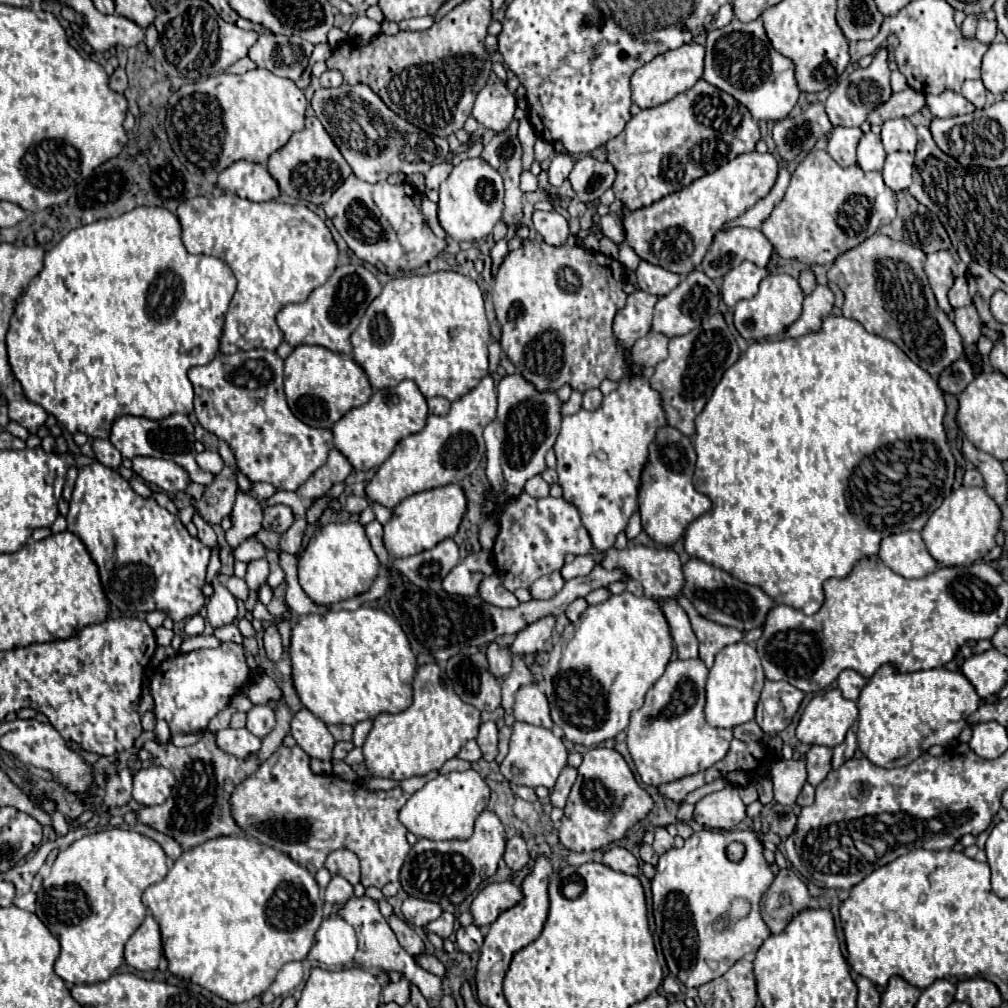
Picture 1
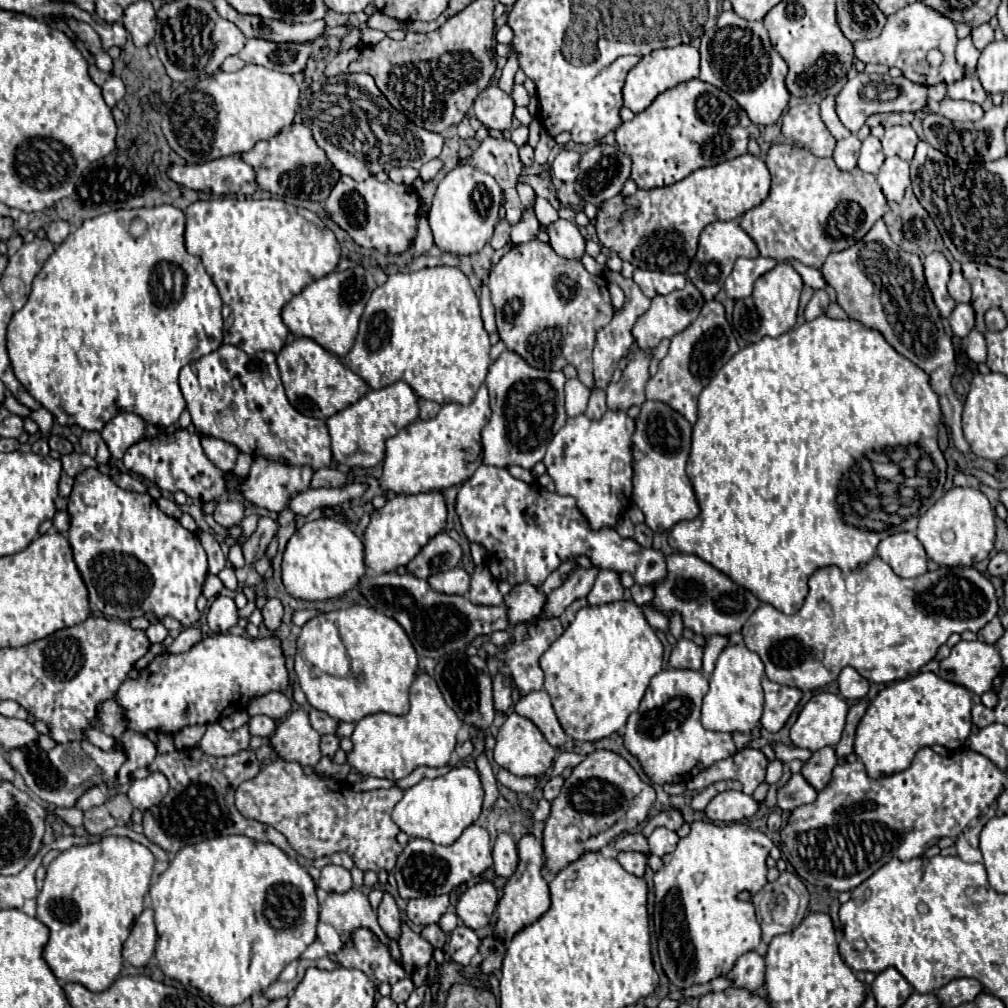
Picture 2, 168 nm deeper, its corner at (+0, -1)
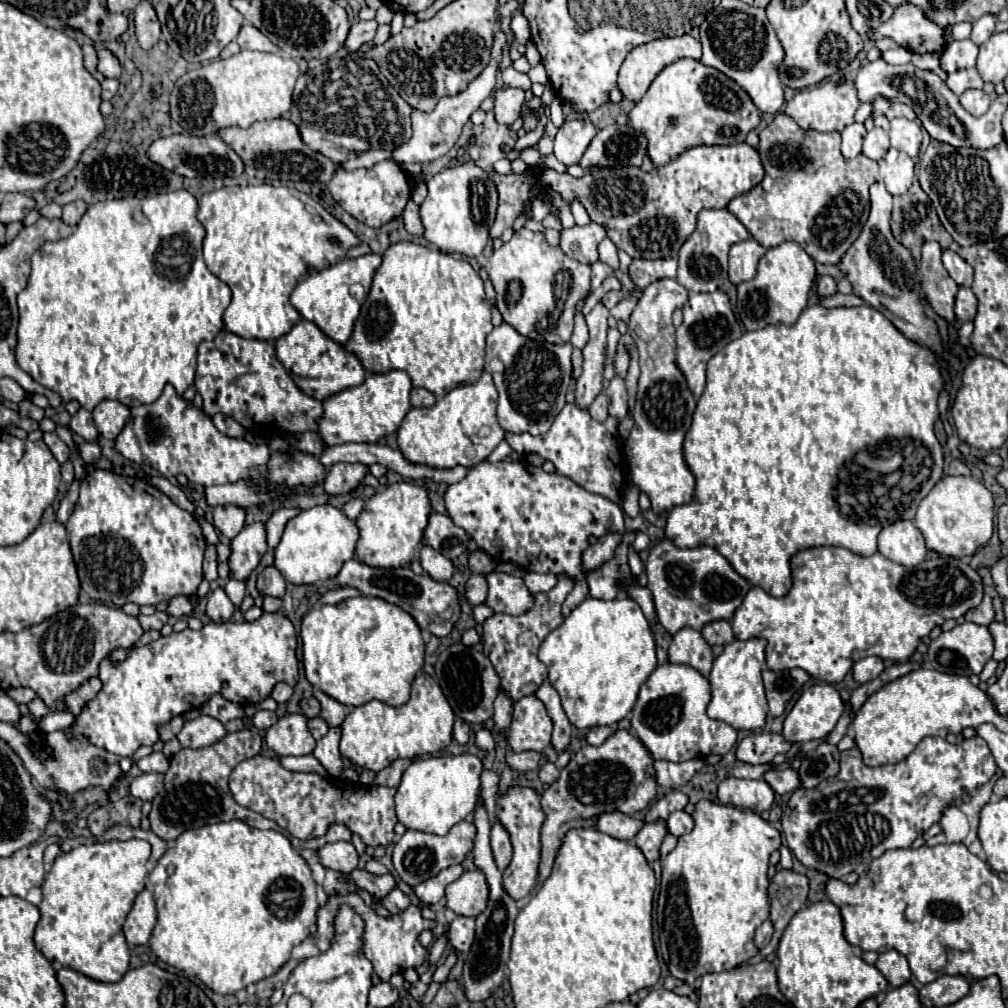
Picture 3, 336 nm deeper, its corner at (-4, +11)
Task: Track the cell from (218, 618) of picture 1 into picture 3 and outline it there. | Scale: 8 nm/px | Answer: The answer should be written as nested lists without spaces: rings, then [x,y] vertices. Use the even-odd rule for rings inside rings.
[[[216,588],[210,598],[208,598],[208,606],[206,606],[206,614],[214,620],[214,622],[226,622],[232,618],[234,614],[234,604],[230,602],[230,598],[226,596],[224,588]]]

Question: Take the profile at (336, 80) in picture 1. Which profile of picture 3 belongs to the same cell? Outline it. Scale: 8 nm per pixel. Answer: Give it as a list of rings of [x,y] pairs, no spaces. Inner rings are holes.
[[[370,20],[370,22],[356,22],[350,26],[350,32],[348,32],[348,38],[346,38],[346,52],[352,54],[356,52],[362,44],[366,42],[372,42],[374,40],[374,34],[376,34],[376,20]]]

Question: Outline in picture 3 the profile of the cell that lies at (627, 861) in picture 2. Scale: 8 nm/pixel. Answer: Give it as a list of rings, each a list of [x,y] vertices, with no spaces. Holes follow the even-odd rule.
[[[664,822],[644,824],[644,828],[634,836],[634,844],[642,850],[642,854],[648,862],[654,862],[660,856],[658,850],[660,850],[660,844],[662,844],[664,836],[666,836]]]

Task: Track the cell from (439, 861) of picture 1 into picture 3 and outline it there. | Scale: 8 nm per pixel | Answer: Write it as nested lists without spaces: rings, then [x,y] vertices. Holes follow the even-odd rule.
[[[470,820],[458,822],[456,826],[450,828],[446,836],[426,834],[420,830],[406,830],[404,836],[394,844],[394,852],[392,852],[394,868],[406,884],[418,886],[420,882],[436,876],[440,870],[454,866],[454,864],[462,864],[474,846],[474,836],[476,836],[476,826]]]

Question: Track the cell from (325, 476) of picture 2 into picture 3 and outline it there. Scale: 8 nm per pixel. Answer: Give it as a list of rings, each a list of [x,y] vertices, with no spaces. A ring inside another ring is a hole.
[[[338,462],[330,468],[330,472],[324,480],[324,490],[326,490],[326,494],[332,494],[332,496],[348,494],[360,484],[360,480],[364,478],[366,472],[368,472],[368,468],[364,464]]]

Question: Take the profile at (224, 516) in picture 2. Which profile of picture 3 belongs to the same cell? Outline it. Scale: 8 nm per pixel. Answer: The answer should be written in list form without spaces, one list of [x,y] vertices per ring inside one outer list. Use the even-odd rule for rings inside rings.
[[[234,504],[216,506],[214,508],[214,526],[226,538],[234,538],[244,526],[244,516],[246,516],[246,510],[240,506],[234,506]]]

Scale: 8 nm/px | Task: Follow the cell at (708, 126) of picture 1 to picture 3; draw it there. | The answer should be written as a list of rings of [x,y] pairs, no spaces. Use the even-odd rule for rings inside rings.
[[[692,58],[666,66],[628,118],[632,128],[646,136],[648,156],[656,168],[666,166],[694,146],[740,144],[760,124],[758,108],[732,78]]]

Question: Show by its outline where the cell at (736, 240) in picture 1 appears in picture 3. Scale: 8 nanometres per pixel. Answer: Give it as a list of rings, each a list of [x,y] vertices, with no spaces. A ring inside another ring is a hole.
[[[726,208],[724,210],[702,210],[698,214],[698,226],[696,226],[692,238],[688,238],[688,242],[680,248],[676,280],[690,292],[718,290],[728,280],[728,250],[730,250],[730,246],[736,242],[748,240],[748,238],[750,238],[750,232]]]

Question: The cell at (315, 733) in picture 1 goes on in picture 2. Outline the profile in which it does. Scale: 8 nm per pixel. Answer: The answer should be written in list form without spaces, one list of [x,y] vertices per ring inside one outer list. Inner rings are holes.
[[[300,708],[286,716],[270,736],[270,748],[280,760],[316,766],[320,754],[320,734],[310,726],[308,714]]]

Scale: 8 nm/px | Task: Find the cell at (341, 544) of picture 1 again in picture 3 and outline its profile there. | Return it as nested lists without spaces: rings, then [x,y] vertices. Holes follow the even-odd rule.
[[[330,504],[314,506],[286,524],[282,540],[274,550],[274,566],[290,584],[316,584],[320,580],[330,580],[336,578],[344,562],[356,558],[358,538],[358,526],[342,510]]]

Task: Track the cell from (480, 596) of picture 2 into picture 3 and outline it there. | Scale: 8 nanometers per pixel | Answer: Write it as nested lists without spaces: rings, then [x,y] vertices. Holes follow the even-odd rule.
[[[472,574],[466,582],[466,600],[470,604],[484,604],[488,596],[488,582],[484,574]]]

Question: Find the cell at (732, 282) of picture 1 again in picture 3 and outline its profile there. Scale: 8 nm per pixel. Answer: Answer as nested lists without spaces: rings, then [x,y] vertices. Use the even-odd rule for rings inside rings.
[[[744,240],[730,248],[730,268],[728,276],[732,284],[740,284],[752,280],[756,276],[758,260],[766,254],[766,248],[760,246],[756,240]]]

